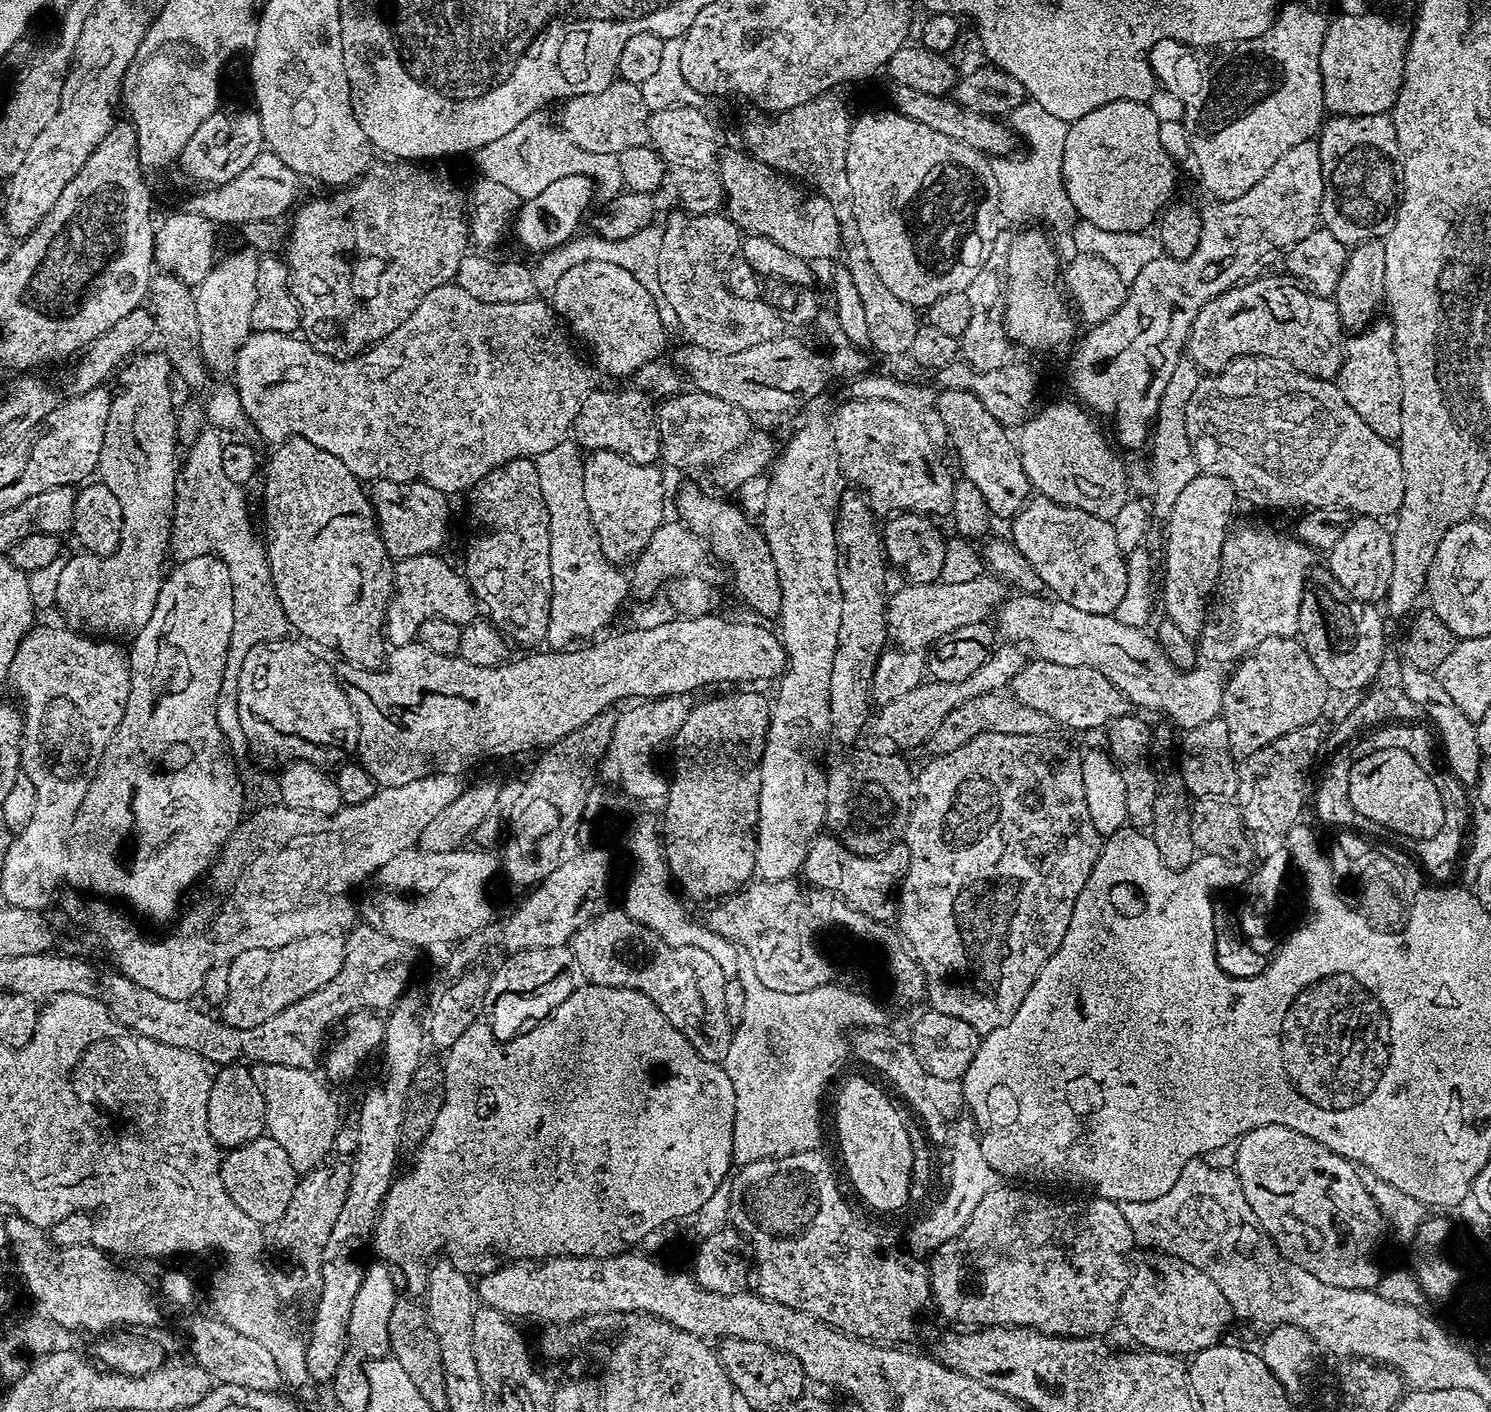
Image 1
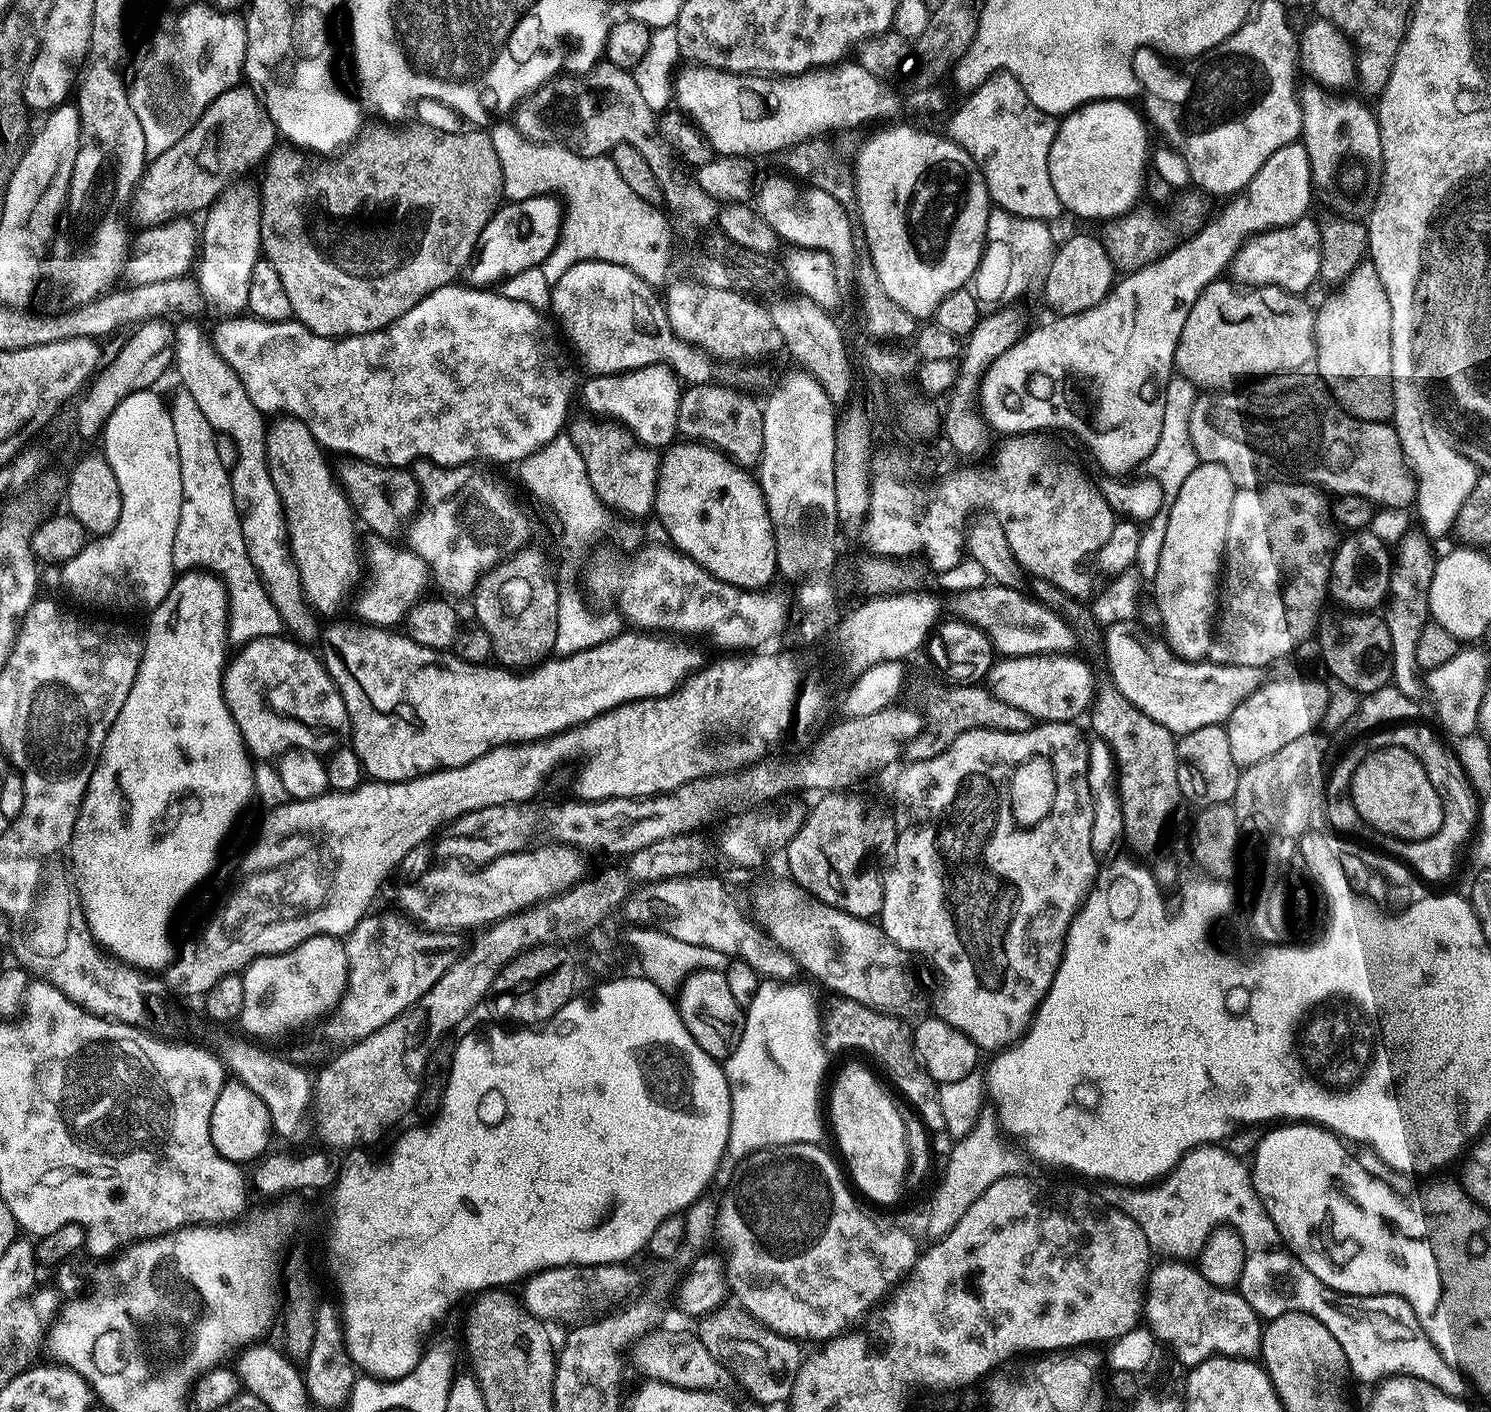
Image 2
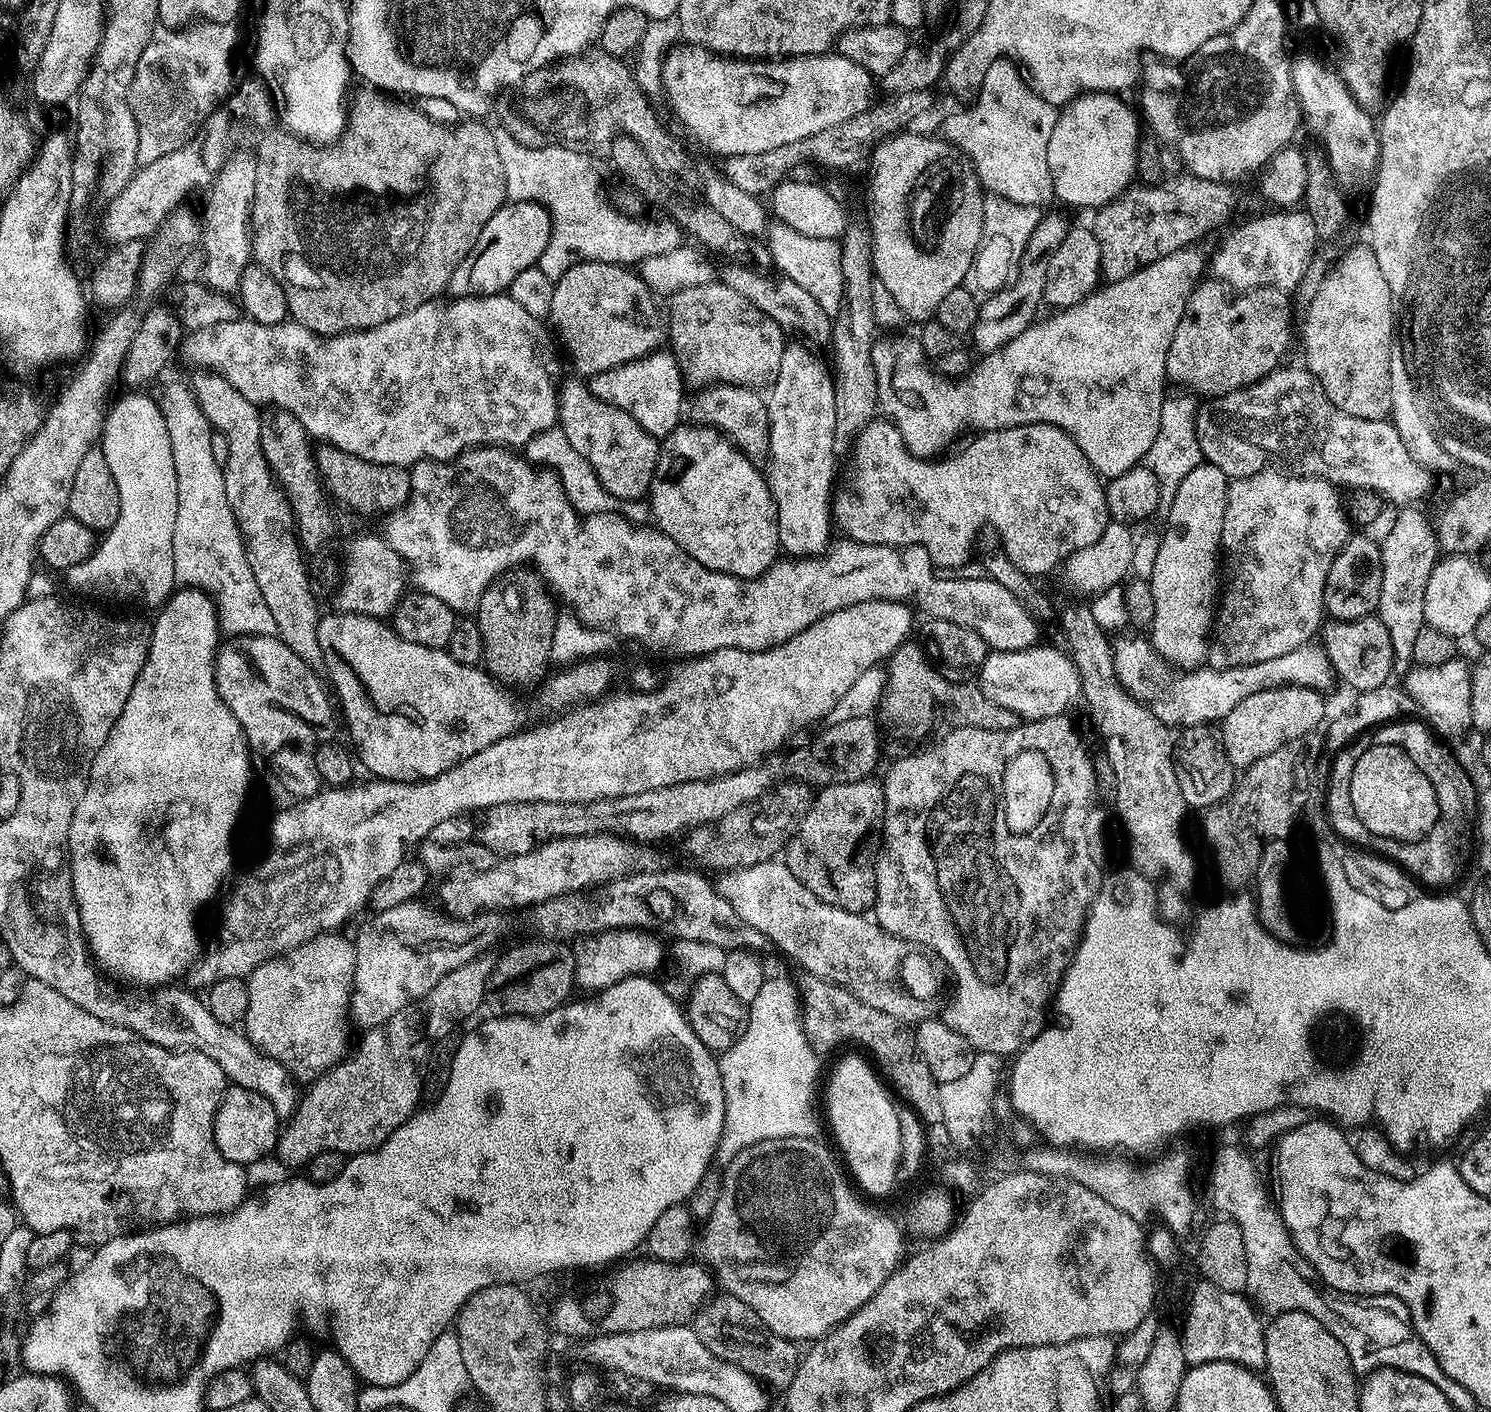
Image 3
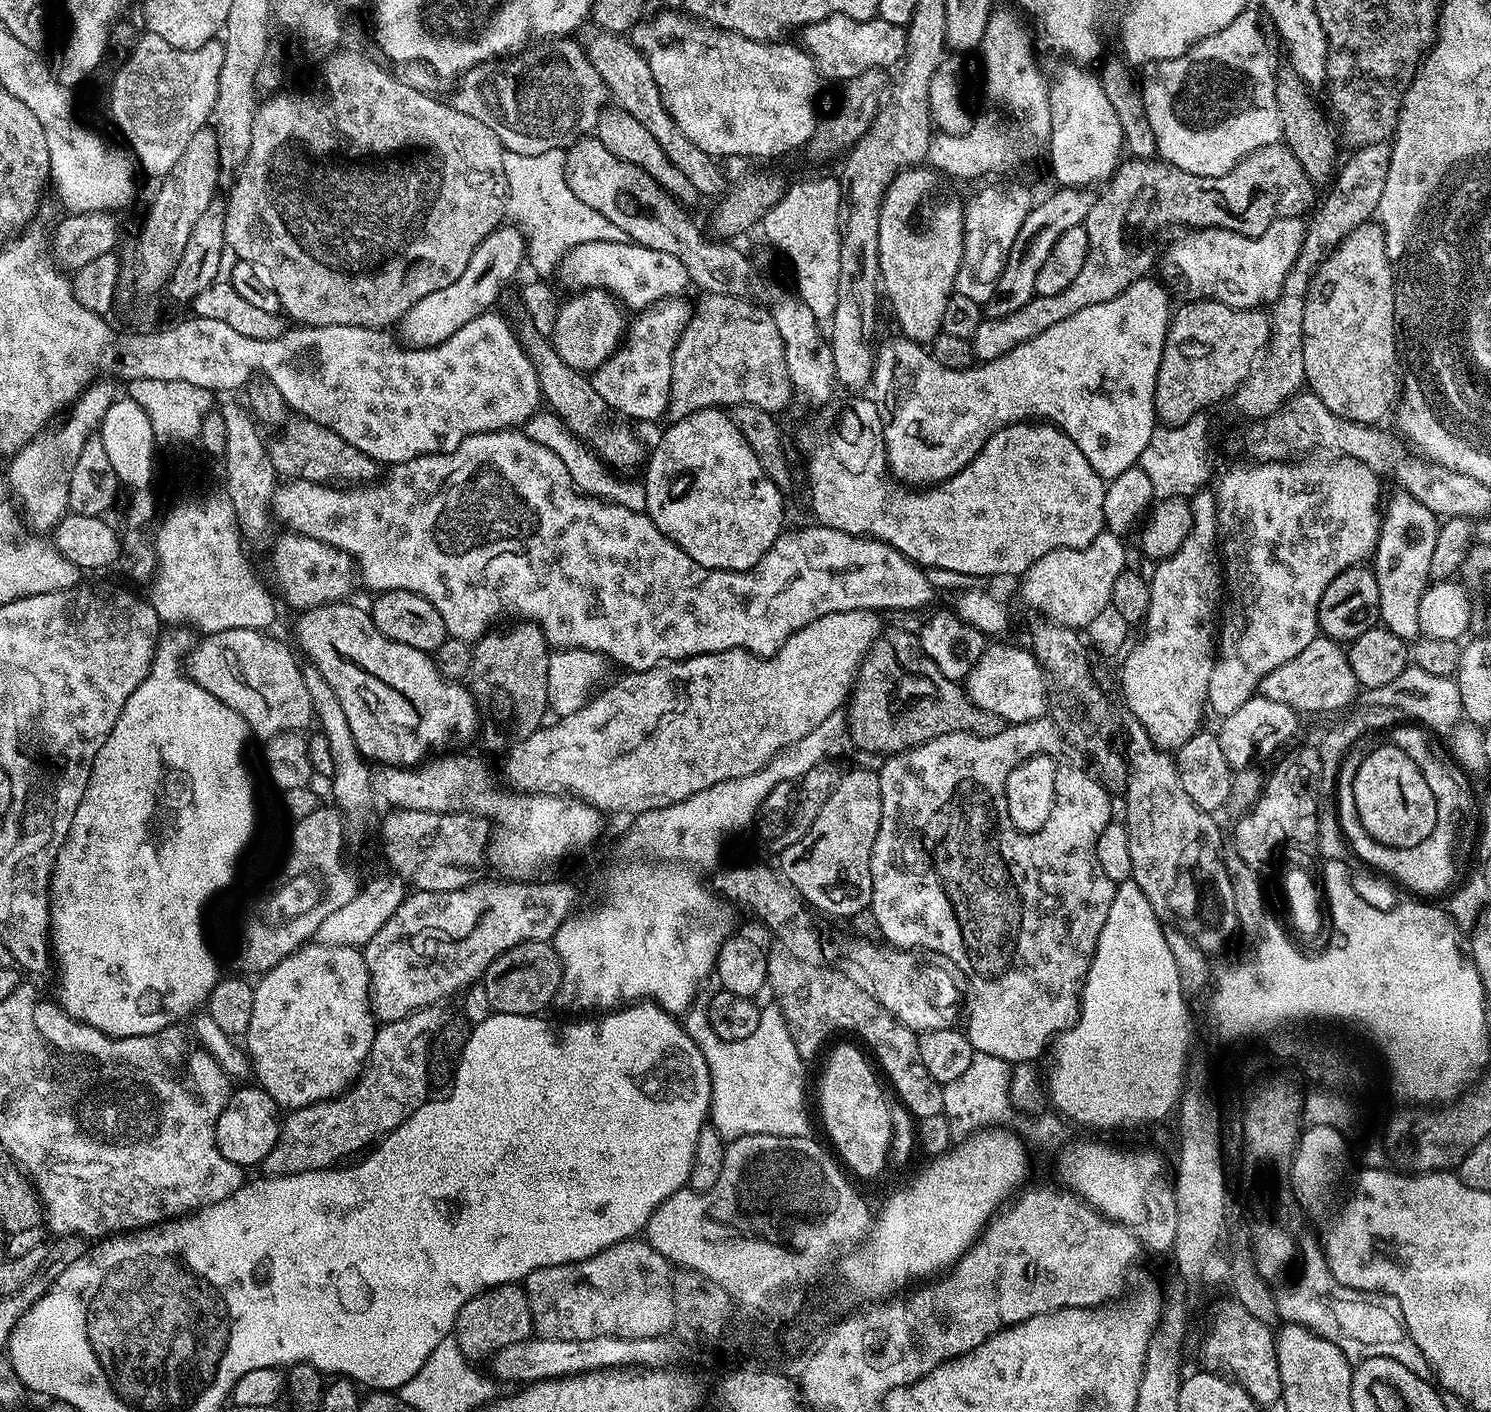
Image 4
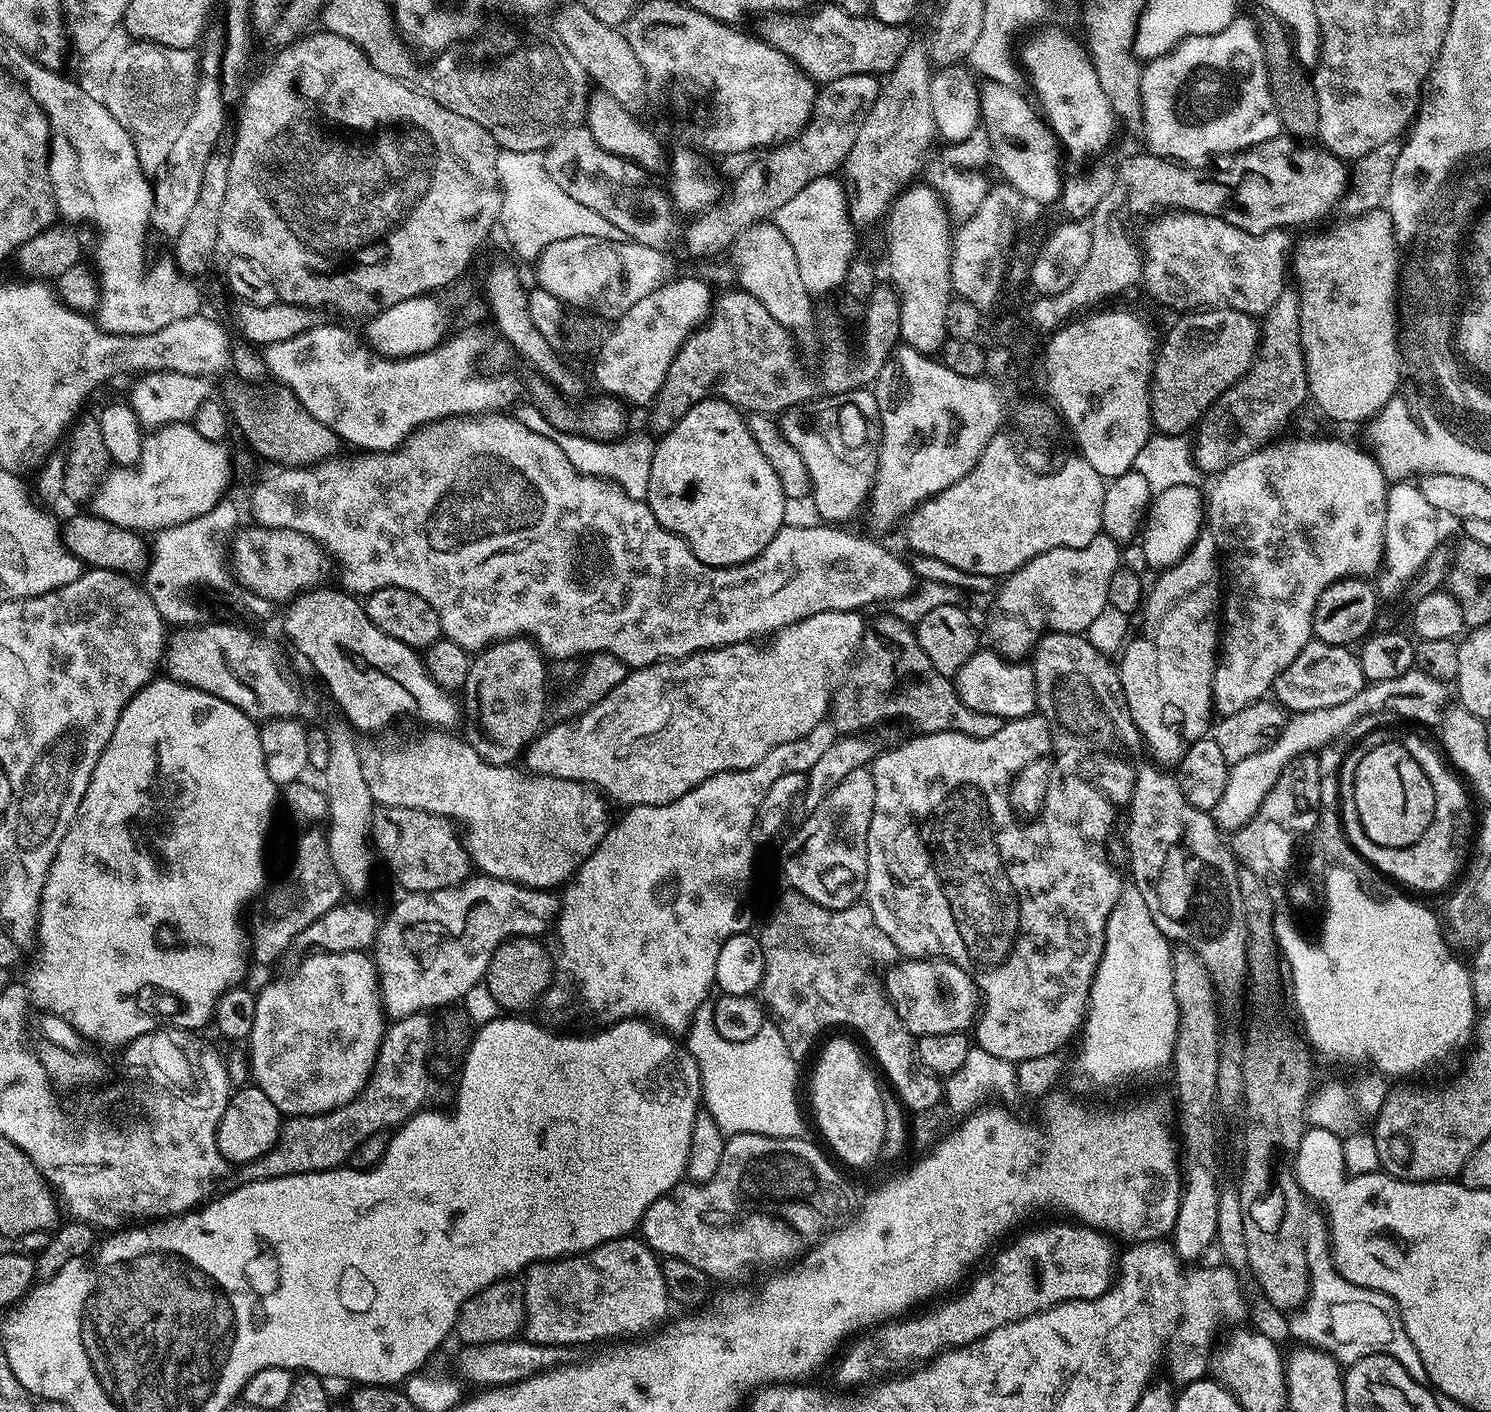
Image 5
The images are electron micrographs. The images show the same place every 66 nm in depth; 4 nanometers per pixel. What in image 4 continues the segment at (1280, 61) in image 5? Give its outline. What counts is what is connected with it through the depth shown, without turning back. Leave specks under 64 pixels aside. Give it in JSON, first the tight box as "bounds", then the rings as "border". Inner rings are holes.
{"bounds":[1275,64,1336,184],"border":[[[1284,64],[1277,69],[1275,97],[1278,101],[1279,117],[1282,119],[1283,143],[1298,158],[1298,162],[1303,164],[1303,169],[1313,183],[1320,184],[1328,178],[1330,180],[1333,175],[1336,146],[1330,136],[1326,120],[1310,92],[1311,89],[1291,65]]]}

